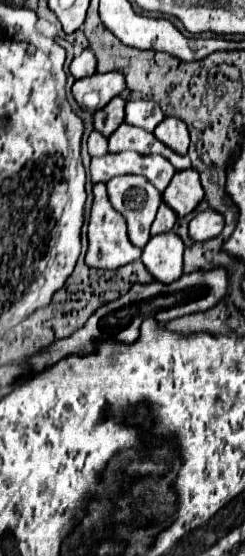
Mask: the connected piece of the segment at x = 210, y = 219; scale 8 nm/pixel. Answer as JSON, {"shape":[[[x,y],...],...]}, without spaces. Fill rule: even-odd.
{"shape":[[[206,210],[202,214],[196,214],[188,224],[188,236],[194,242],[204,242],[214,236],[218,236],[224,228],[224,218],[220,214],[212,214],[212,210]]]}

